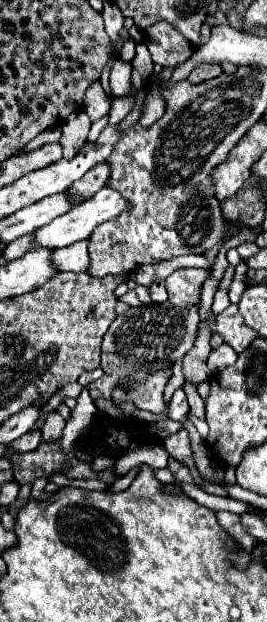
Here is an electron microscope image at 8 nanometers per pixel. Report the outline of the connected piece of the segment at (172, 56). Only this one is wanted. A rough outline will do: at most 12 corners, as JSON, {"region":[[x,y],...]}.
{"region":[[161,20],[143,36],[155,64],[175,68],[191,42]]}

